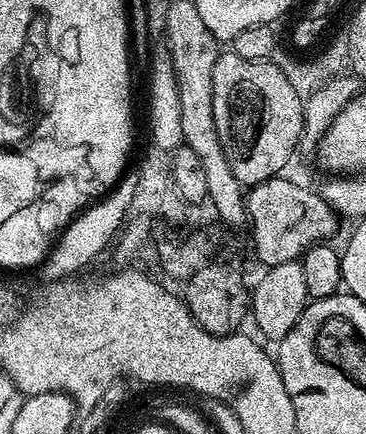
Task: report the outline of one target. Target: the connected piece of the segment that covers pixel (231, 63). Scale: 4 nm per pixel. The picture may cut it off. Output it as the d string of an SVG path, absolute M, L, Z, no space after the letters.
M231 52L221 53L220 59L214 64L214 128L218 128L218 140L222 140L222 152L226 152L226 164L230 164L230 172L234 172L234 176L239 180L240 185L245 188L251 188L262 184L266 180L277 177L281 173L280 170L292 158L292 153L301 145L303 136L303 118L304 118L304 102L302 94L296 90L294 84L284 74L283 69L279 65L275 66L275 61L255 62L254 60L242 60L242 56Z

